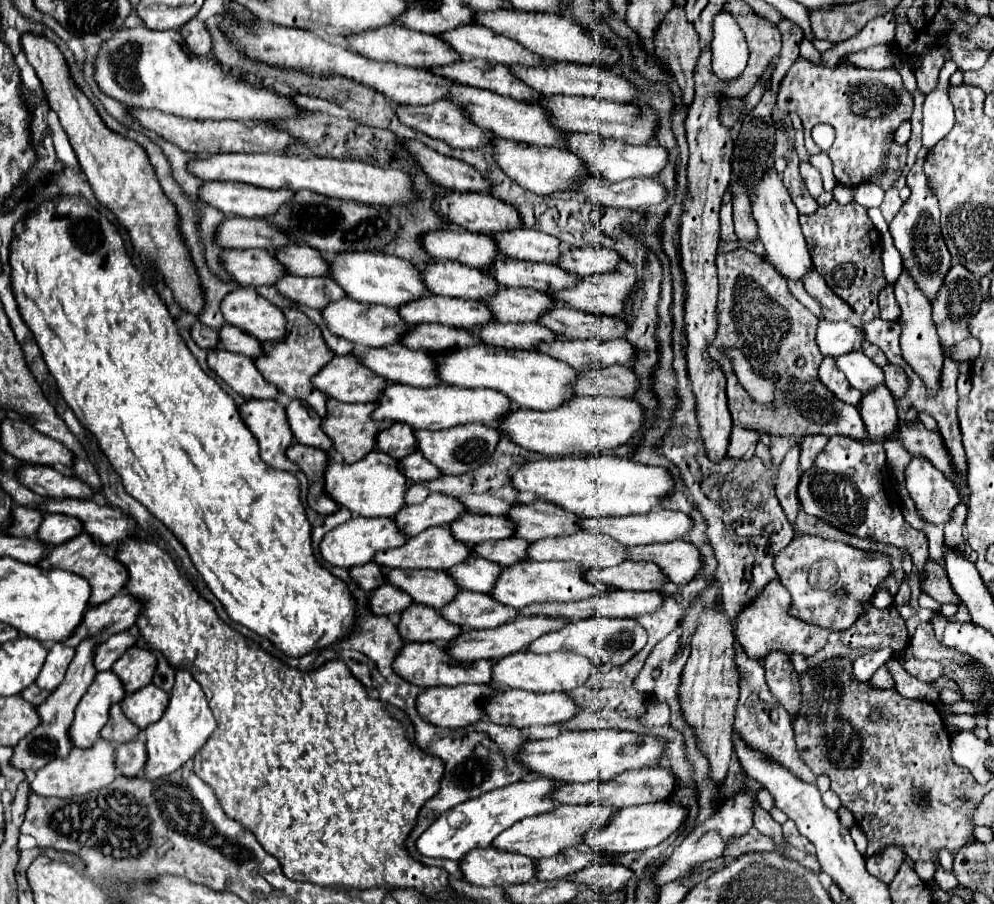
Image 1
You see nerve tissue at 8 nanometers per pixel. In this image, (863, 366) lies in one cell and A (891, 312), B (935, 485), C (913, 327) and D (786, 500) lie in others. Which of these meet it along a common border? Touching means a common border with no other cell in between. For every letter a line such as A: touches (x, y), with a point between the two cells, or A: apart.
A: apart
B: apart
C: apart
D: apart

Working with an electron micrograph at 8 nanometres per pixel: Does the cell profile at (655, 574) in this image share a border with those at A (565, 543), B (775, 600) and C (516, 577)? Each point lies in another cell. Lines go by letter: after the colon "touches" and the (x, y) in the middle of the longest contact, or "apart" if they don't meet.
A: touches (608, 566)
B: apart
C: touches (598, 582)

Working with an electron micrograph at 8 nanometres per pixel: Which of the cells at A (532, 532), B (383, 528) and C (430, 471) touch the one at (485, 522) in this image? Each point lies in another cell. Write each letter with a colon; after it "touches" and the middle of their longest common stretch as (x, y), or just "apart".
A: touches (512, 521)
B: apart
C: apart

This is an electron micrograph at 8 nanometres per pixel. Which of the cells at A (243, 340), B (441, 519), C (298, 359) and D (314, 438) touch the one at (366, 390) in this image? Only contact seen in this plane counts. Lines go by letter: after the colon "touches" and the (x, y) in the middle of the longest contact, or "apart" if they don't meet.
A: apart
B: apart
C: touches (317, 373)
D: apart

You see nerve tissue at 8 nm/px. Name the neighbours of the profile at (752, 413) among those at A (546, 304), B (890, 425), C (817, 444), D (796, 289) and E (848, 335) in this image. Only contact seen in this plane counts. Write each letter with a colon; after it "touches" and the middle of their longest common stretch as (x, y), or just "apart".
A: apart
B: touches (863, 422)
C: touches (814, 434)
D: touches (801, 303)
E: touches (815, 339)

